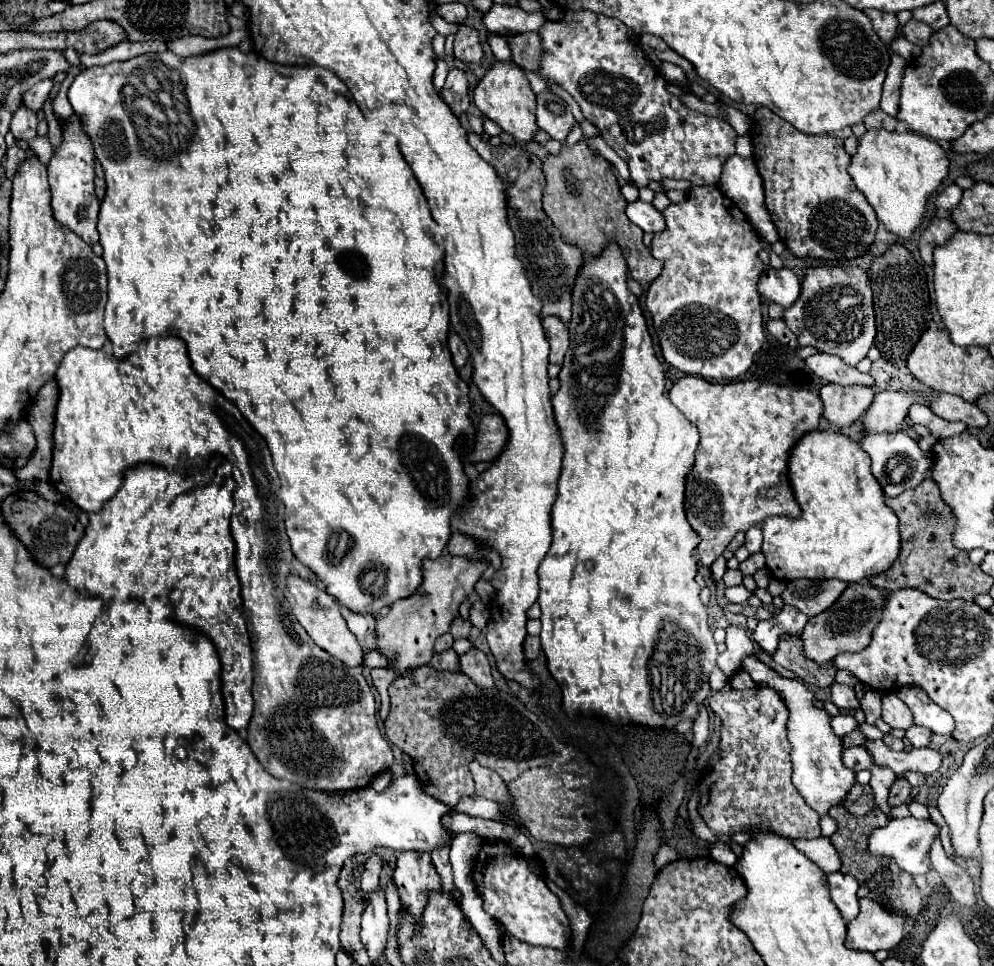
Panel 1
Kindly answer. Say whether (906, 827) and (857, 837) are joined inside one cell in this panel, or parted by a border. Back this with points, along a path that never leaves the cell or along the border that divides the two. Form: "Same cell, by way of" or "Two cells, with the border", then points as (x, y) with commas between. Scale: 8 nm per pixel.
Two cells, with the border (888, 822), (882, 828), (877, 828), (874, 832), (871, 832), (867, 840), (869, 852), (875, 856), (894, 860), (901, 870), (913, 876)

